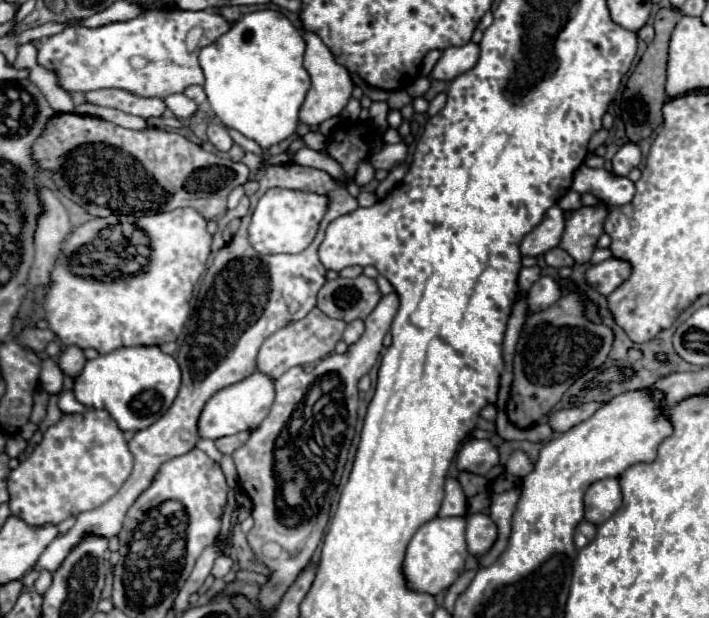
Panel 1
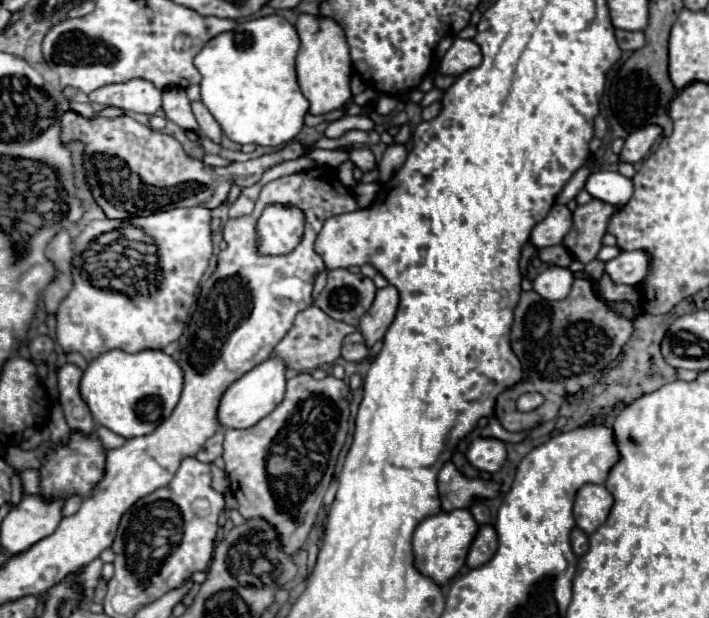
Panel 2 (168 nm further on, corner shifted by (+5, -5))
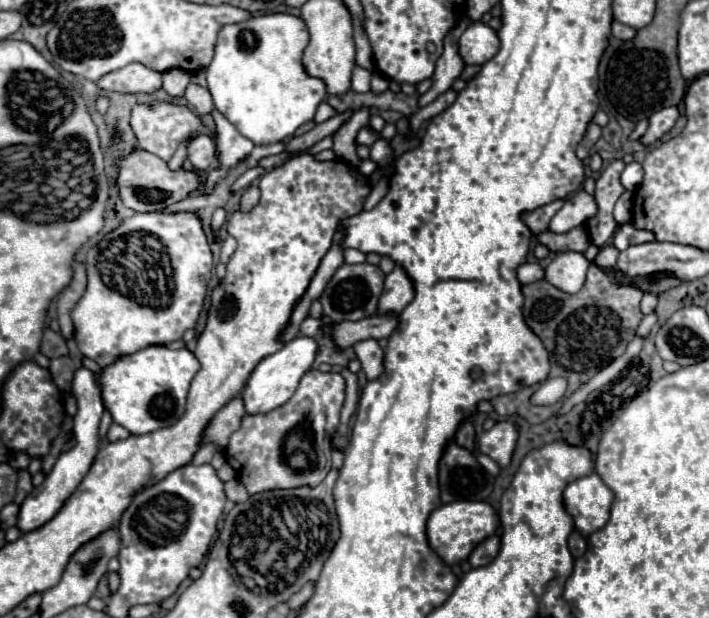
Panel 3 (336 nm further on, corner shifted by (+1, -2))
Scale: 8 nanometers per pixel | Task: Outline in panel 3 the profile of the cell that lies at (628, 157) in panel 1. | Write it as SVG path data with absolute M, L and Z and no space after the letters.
M662 107L660 111L656 111L652 117L650 117L650 125L648 125L648 131L646 135L642 137L642 143L646 145L652 145L654 141L658 141L666 131L670 131L678 119L678 107Z

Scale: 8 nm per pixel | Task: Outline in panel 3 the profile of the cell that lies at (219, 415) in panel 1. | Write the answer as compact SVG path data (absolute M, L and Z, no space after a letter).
M298 335L292 341L288 341L274 355L264 357L258 363L258 367L250 373L250 379L248 379L248 383L246 383L244 391L242 391L246 411L248 413L268 413L268 411L284 405L294 395L302 375L312 367L314 359L316 359L316 353L318 353L318 341L314 337Z

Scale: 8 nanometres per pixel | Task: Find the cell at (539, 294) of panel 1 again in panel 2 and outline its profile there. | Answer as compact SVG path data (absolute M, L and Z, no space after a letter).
M550 266L534 278L532 286L534 292L538 292L546 300L562 300L568 296L572 282L574 282L574 274L568 268Z

